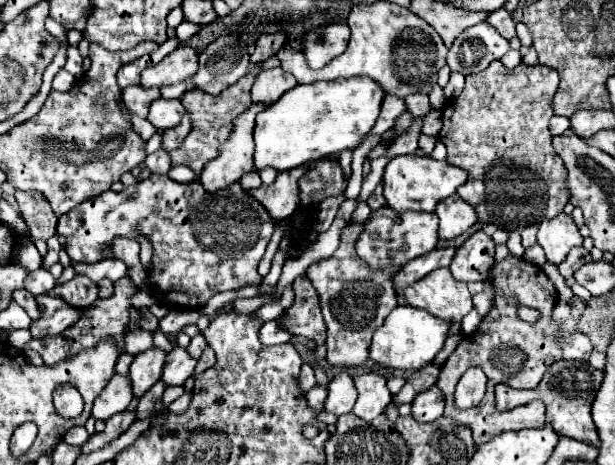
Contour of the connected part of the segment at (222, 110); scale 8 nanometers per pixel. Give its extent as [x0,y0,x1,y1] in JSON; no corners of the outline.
[169,63,261,171]

